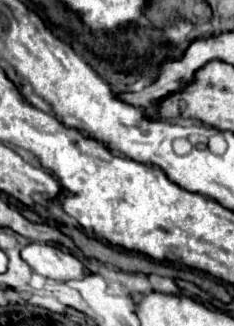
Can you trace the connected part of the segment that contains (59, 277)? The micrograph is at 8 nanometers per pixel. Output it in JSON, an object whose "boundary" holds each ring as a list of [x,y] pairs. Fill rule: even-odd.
{"boundary":[[[30,243],[20,251],[20,255],[32,271],[56,281],[82,279],[86,275],[84,265],[74,255],[48,243]]]}

